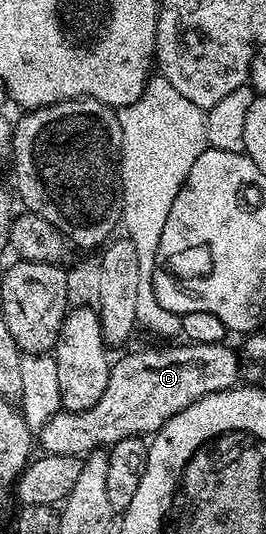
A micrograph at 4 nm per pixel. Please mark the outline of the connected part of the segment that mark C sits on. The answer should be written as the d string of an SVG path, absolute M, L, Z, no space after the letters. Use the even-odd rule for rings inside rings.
M170 343L167 349L146 349L143 353L126 353L110 366L108 387L104 387L104 395L96 407L83 413L59 411L49 417L41 429L37 430L36 441L42 444L41 452L51 457L85 458L99 447L109 447L129 437L153 435L168 423L177 413L182 413L193 401L199 401L213 393L235 388L238 381L239 354L229 349L226 343Z

